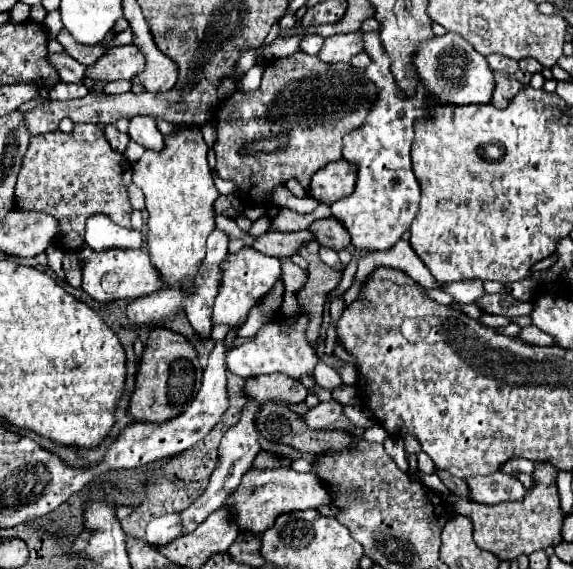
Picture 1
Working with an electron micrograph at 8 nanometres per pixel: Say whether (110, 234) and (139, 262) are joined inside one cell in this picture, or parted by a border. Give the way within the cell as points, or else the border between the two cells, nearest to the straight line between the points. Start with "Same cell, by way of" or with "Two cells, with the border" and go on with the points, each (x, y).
Two cells, with the border (85, 244), (88, 245), (88, 247), (91, 247), (95, 252), (102, 252), (110, 249), (136, 250), (144, 248)

